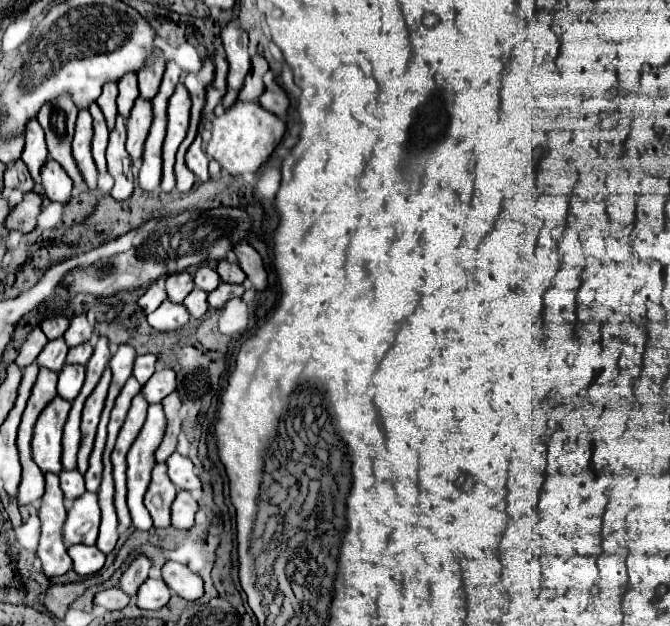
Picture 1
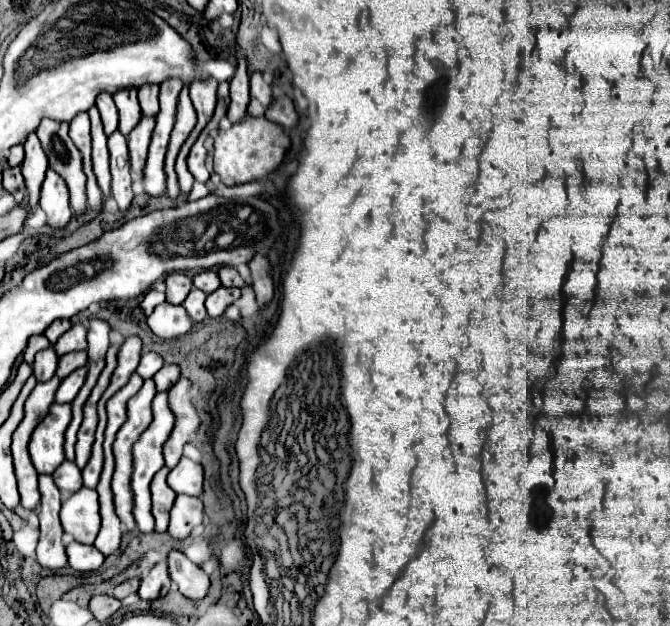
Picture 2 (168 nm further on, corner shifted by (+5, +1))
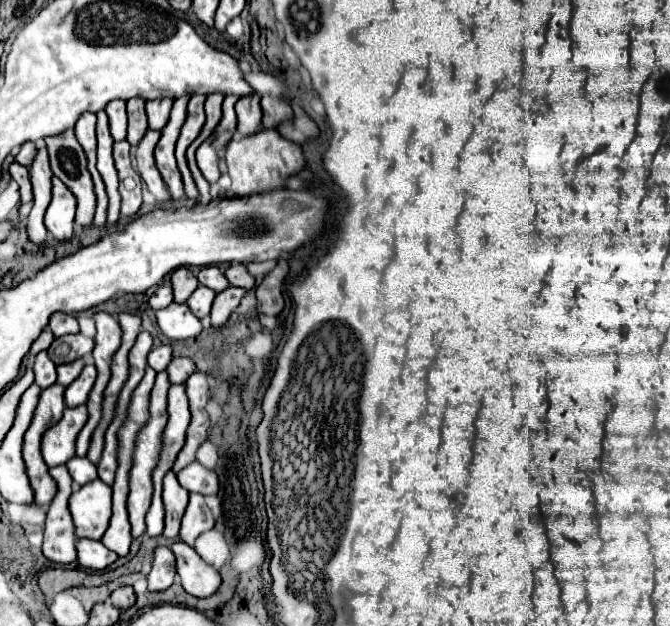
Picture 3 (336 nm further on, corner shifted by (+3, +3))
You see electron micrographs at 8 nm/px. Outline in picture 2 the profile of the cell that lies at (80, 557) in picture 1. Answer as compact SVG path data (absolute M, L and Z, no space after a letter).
M71 542L67 546L67 556L69 566L77 572L95 572L105 562L105 556L95 546L87 546L81 542Z

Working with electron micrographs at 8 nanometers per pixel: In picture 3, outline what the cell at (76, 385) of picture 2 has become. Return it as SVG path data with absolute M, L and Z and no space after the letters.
M87 364L83 368L83 372L65 388L65 404L69 408L75 408L79 404L85 404L87 402L87 394L89 390L93 388L93 382L95 382L95 366L93 364Z

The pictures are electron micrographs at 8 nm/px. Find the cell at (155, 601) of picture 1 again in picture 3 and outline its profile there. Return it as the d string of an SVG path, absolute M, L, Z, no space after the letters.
M157 548L155 550L155 560L153 560L153 568L147 576L149 582L149 592L161 592L167 590L173 582L175 582L175 556L169 548Z

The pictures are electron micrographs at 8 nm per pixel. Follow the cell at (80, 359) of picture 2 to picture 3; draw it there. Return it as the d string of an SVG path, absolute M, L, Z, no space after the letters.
M79 358L75 362L69 362L69 364L57 366L57 382L63 384L63 386L69 386L79 376L79 372L83 370L83 366L85 366L83 358Z

